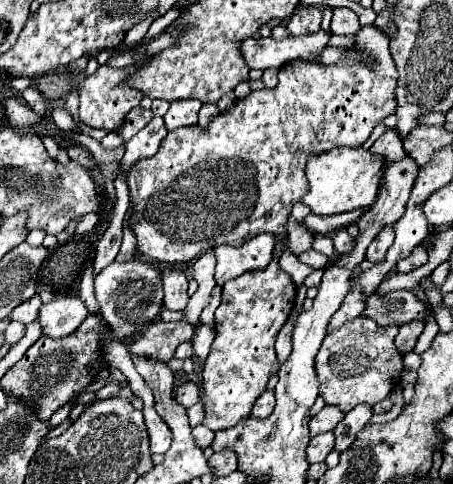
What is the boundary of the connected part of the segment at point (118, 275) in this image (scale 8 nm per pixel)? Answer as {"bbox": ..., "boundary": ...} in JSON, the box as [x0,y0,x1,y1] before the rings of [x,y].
{"bbox":[94,259,162,339],"boundary":[[[134,259],[128,263],[110,263],[98,275],[94,275],[96,301],[100,305],[100,315],[106,319],[106,325],[118,339],[126,339],[140,331],[144,323],[156,319],[162,307],[162,279],[160,271],[142,259]]]}

